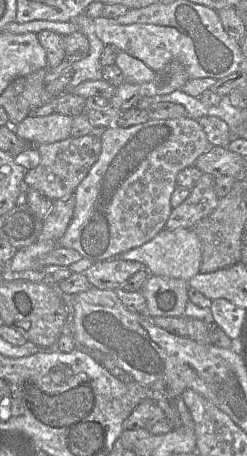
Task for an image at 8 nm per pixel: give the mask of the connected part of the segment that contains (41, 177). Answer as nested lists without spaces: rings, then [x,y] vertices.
[[[98,132],[82,137],[69,137],[65,140],[36,146],[41,156],[40,164],[28,170],[24,178],[24,189],[34,189],[51,200],[67,198],[74,194],[80,182],[88,174],[101,152],[101,139]]]

